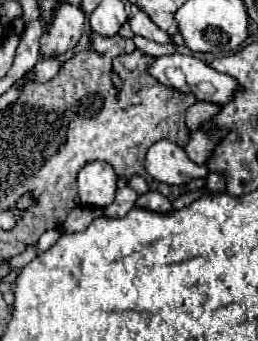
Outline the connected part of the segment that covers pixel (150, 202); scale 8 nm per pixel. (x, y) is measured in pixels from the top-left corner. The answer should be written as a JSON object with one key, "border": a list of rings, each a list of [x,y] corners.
{"border":[[[148,191],[144,195],[138,197],[136,207],[144,207],[148,211],[156,211],[156,213],[168,213],[172,211],[172,203],[158,191]]]}

